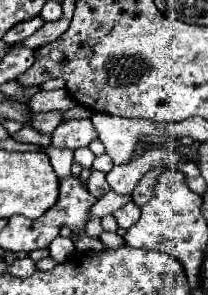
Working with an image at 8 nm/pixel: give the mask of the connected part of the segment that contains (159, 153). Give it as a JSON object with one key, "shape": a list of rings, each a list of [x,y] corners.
{"shape":[[[147,150],[127,166],[113,166],[113,170],[107,174],[107,182],[111,190],[117,194],[131,194],[135,184],[145,176],[145,172],[149,172],[155,166],[175,164],[175,162],[187,162],[187,160],[171,150]]]}

